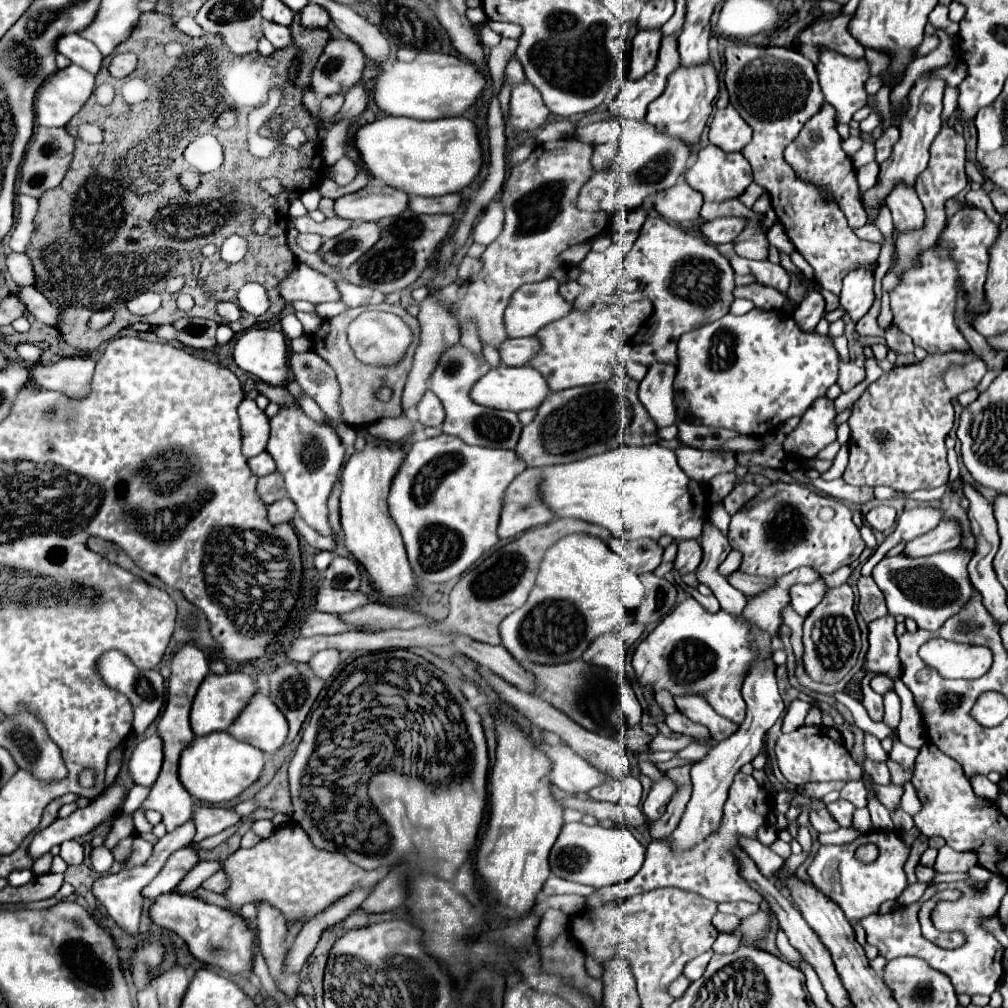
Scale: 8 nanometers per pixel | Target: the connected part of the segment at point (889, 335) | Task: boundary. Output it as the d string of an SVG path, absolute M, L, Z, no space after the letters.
M890 324L890 326L886 328L884 338L886 338L886 346L888 346L890 350L898 352L898 354L910 354L910 352L914 350L912 340L910 340L906 334L900 334L894 324Z

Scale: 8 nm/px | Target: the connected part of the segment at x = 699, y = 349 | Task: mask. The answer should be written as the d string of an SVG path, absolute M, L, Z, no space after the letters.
M754 308L744 316L726 314L716 322L686 332L678 344L678 372L674 380L674 406L678 422L720 426L746 436L762 436L776 430L784 420L802 416L806 408L838 380L840 354L832 338L804 332L794 318L782 310Z

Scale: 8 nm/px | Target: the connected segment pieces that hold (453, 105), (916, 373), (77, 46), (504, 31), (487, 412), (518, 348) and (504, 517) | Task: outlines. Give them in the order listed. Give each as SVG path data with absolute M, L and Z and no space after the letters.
M420 52L412 62L386 64L372 80L372 98L376 106L390 116L408 116L416 120L436 120L444 116L460 116L476 104L486 92L484 74L470 62L438 52Z
M952 352L952 356L932 356L928 354L924 362L914 366L898 366L890 374L880 376L872 382L860 400L854 404L854 412L848 420L850 424L850 462L844 472L844 482L850 486L890 486L898 492L916 492L920 488L938 488L948 482L948 462L944 438L954 426L954 408L952 392L948 384L978 384L984 376L984 364L968 354Z
M78 34L60 36L58 38L58 52L62 52L66 58L70 58L72 64L82 66L90 74L96 74L100 70L102 58L104 58L90 40L82 38Z
M488 20L488 26L490 26L494 32L498 32L500 36L508 36L508 38L518 38L520 32L522 32L520 26L510 24L510 22L492 22L492 20Z
M456 342L454 346L446 348L444 354L438 360L436 370L430 374L428 378L428 390L432 390L444 410L446 410L446 420L442 424L442 432L456 436L460 440L464 440L470 446L488 446L488 448L516 448L520 432L522 432L522 424L518 420L518 414L514 412L504 412L504 410L492 410L492 408L482 408L478 404L474 404L468 396L470 386L484 376L490 370L490 364L486 362L484 354L474 354L472 350L464 348L460 342Z
M516 338L516 340L504 340L498 348L500 352L500 364L504 366L524 366L536 352L540 344L532 338Z
M526 468L506 488L498 524L500 538L514 538L534 526L548 524L554 518L554 514L540 500L538 484L540 484L540 470Z

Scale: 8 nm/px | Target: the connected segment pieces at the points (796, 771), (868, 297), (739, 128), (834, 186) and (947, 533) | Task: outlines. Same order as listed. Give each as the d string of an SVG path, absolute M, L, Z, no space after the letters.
M802 726L790 734L782 734L776 742L776 758L780 772L794 786L808 782L852 782L862 778L862 768L852 760L844 748L842 734L833 727Z
M852 270L844 282L840 292L840 306L848 312L852 322L858 322L874 302L874 272Z
M728 106L724 110L716 110L708 136L710 142L720 150L740 152L752 140L752 128L744 122L736 108Z
M824 104L800 130L796 140L784 150L784 160L796 172L796 176L808 184L816 184L818 188L832 194L840 210L846 214L848 226L852 230L864 226L868 222L866 210L858 198L858 184L856 184L856 170L852 168L852 160L842 150L842 138L836 132L836 116L832 104Z
M944 518L934 530L910 540L904 548L906 556L918 558L928 556L936 552L944 552L950 548L956 548L962 540L962 526L956 518Z

